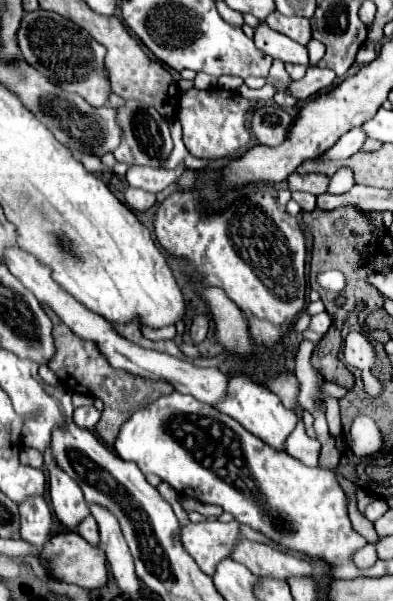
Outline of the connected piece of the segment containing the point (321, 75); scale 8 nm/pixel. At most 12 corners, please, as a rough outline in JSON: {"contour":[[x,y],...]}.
{"contour":[[308,67],[288,93],[304,101],[334,83],[332,69]]}

